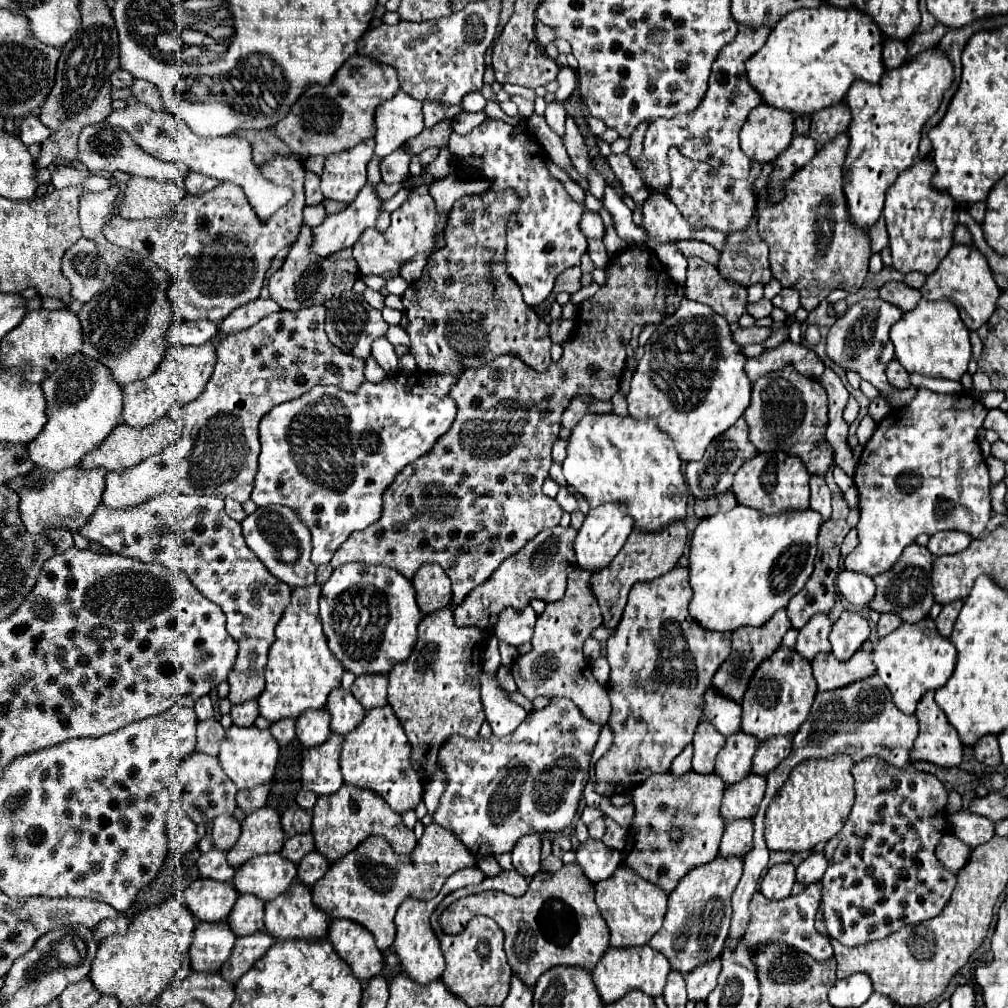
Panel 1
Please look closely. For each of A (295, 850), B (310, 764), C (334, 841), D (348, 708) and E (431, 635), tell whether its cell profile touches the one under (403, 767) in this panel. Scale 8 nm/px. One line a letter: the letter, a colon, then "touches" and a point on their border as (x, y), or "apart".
A: apart
B: touches (338, 762)
C: touches (375, 795)
D: touches (357, 726)
E: touches (407, 743)

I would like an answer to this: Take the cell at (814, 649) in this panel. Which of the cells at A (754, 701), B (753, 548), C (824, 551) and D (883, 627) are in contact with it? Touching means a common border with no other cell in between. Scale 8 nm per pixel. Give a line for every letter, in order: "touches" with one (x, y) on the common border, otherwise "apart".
A: touches (801, 656)
B: apart
C: touches (813, 616)
D: apart

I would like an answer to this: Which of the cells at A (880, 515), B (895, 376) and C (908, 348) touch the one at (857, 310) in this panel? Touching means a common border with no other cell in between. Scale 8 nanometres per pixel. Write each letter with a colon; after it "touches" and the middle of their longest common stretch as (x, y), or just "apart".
A: touches (908, 401)
B: touches (890, 383)
C: touches (890, 337)

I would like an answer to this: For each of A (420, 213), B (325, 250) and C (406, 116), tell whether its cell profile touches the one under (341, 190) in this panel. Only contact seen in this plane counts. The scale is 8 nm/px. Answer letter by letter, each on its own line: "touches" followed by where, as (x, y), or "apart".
A: apart
B: touches (358, 194)
C: touches (374, 147)

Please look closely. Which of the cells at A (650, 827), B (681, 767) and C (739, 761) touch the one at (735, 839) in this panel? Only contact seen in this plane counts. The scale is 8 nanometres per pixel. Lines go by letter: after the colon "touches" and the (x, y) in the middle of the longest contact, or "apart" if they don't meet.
A: touches (720, 839)
B: apart
C: apart

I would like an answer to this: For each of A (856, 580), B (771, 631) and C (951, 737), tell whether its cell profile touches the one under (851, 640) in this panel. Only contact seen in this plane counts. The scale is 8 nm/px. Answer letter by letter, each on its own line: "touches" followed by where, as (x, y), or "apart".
A: touches (856, 611)
B: apart
C: apart

